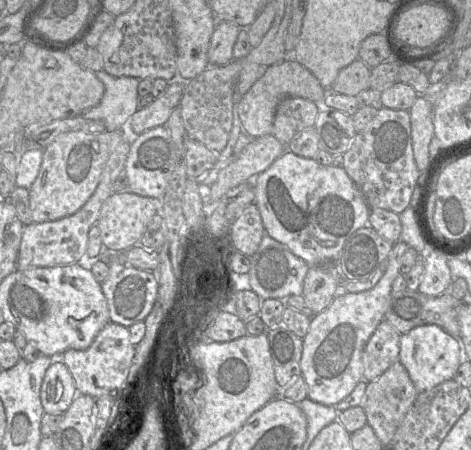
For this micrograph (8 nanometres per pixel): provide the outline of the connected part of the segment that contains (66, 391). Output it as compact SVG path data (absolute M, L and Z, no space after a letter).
M52 363L45 373L40 389L45 413L64 414L77 395L73 377L65 363Z

